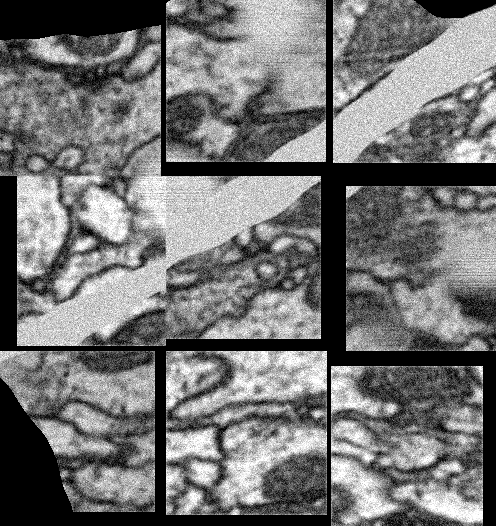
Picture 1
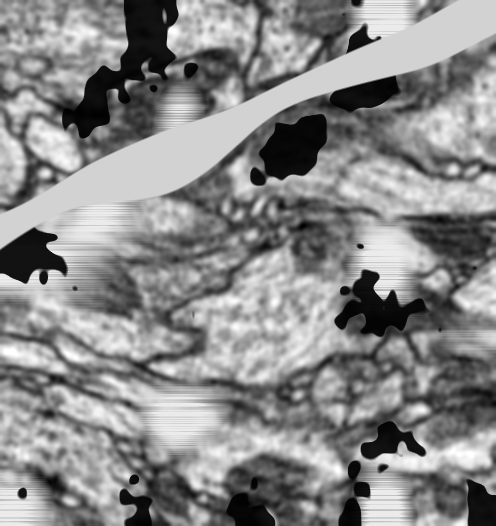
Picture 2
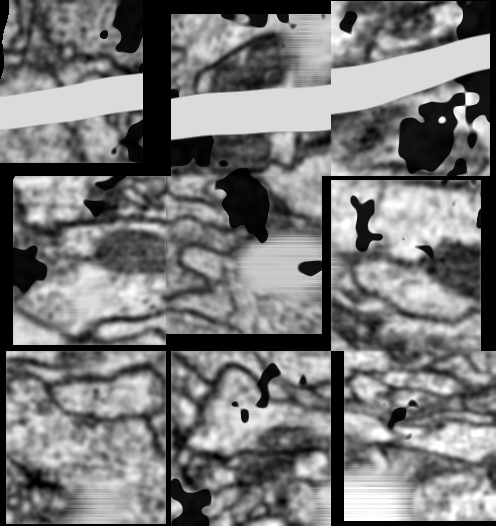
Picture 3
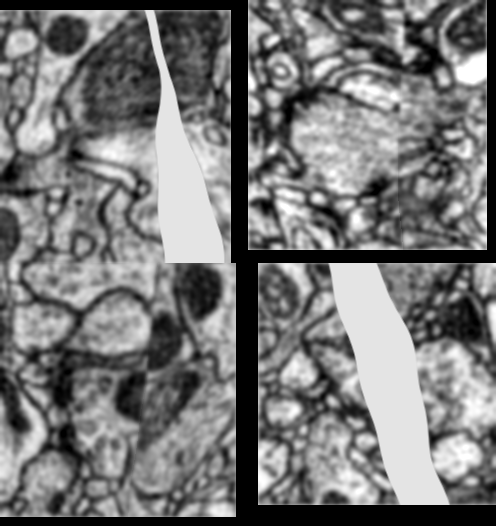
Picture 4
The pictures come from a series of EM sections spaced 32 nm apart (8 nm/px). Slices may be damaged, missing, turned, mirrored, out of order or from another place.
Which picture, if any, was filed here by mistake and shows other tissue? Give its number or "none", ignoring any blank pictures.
4

